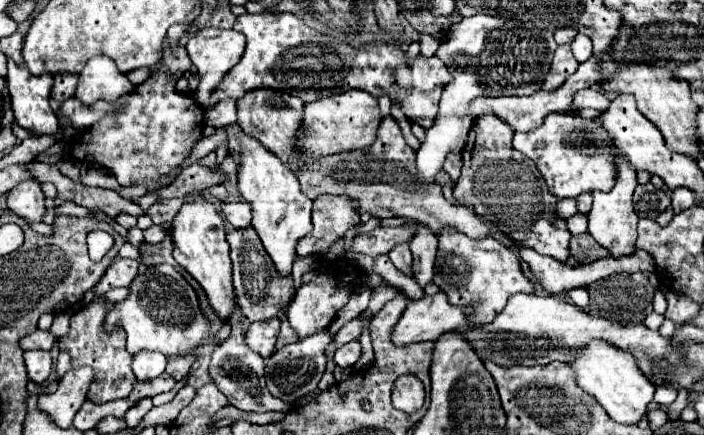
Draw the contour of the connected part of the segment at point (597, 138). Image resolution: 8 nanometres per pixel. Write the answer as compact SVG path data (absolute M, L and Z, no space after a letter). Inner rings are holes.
M552 113L542 127L528 133L514 133L512 147L532 159L542 173L550 193L556 199L578 199L582 193L610 191L618 177L616 157L610 143L614 139L596 119L584 119L576 113Z

